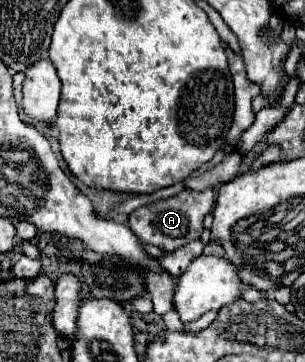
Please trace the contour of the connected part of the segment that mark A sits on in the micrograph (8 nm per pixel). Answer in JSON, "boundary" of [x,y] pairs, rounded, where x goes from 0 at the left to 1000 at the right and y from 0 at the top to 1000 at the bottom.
{"boundary":[[[675,519],[662,530],[643,525],[597,525],[590,536],[551,547],[551,552],[518,552],[505,564],[479,564],[459,569],[452,580],[439,580],[420,597],[420,624],[426,635],[479,674],[505,674],[525,691],[564,696],[630,663],[649,663],[662,646],[662,608],[669,597],[695,580],[708,552],[708,525],[702,519]]]}

